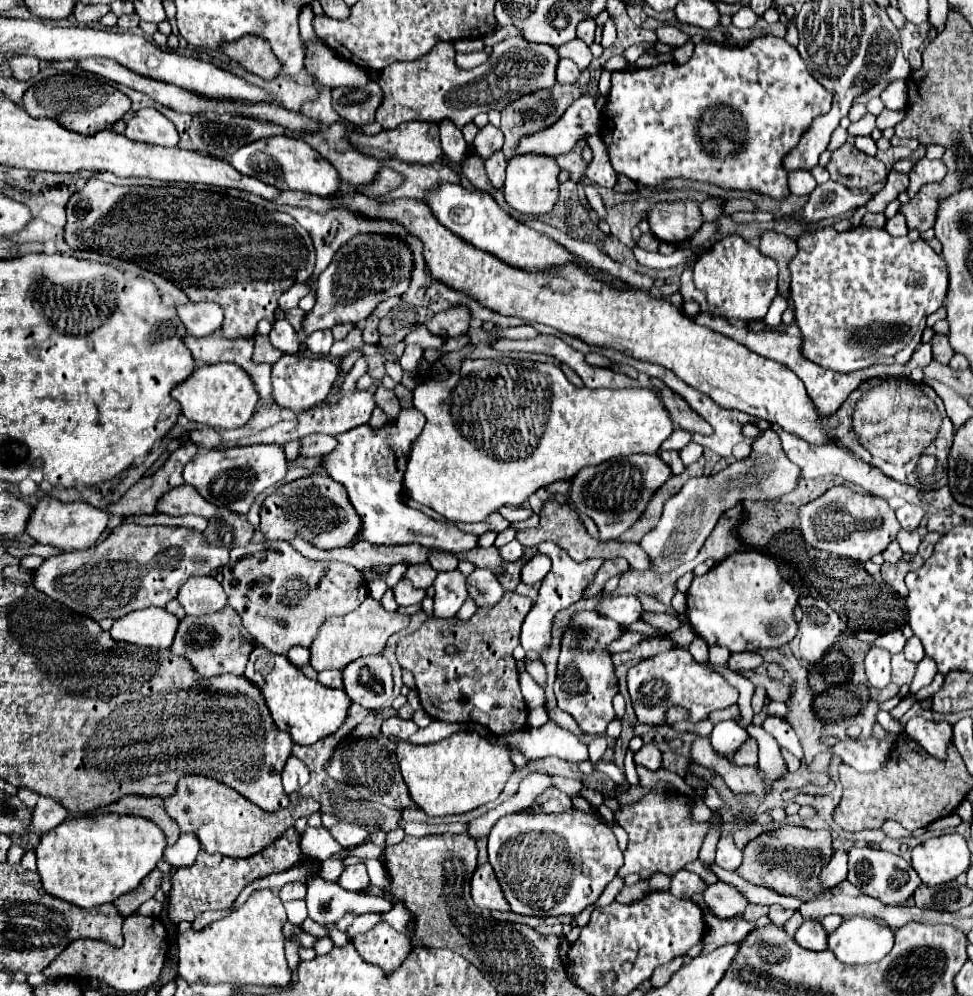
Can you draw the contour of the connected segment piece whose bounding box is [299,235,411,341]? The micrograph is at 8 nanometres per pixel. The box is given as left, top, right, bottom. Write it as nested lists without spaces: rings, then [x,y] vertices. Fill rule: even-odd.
[[[357,235],[347,241],[331,265],[319,275],[315,287],[315,305],[301,321],[301,341],[305,341],[317,329],[331,329],[339,323],[365,321],[377,303],[397,297],[407,291],[411,277],[411,253],[395,239],[383,239],[379,235]]]

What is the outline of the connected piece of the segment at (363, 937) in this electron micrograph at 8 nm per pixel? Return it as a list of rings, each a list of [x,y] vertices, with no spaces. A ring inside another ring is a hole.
[[[377,923],[373,929],[354,937],[355,949],[369,963],[383,967],[387,973],[397,969],[411,951],[407,935],[387,923]],[[371,947],[371,953],[367,951]]]

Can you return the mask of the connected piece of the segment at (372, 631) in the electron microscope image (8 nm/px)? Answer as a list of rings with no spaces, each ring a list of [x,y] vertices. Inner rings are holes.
[[[367,597],[361,603],[361,607],[351,611],[351,615],[329,617],[325,621],[325,625],[321,627],[313,645],[309,647],[309,651],[311,651],[309,665],[315,671],[325,671],[325,669],[339,669],[341,671],[345,665],[349,665],[351,661],[355,661],[359,657],[381,653],[385,649],[387,639],[393,633],[405,629],[407,625],[409,625],[409,617],[399,615],[399,613],[387,613],[377,599]]]

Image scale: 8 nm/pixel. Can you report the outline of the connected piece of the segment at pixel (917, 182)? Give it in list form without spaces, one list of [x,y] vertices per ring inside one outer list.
[[[921,159],[913,165],[911,173],[909,173],[909,187],[907,187],[907,193],[909,197],[913,197],[921,185],[927,185],[927,183],[935,183],[935,181],[941,181],[947,173],[947,167],[941,159]]]

